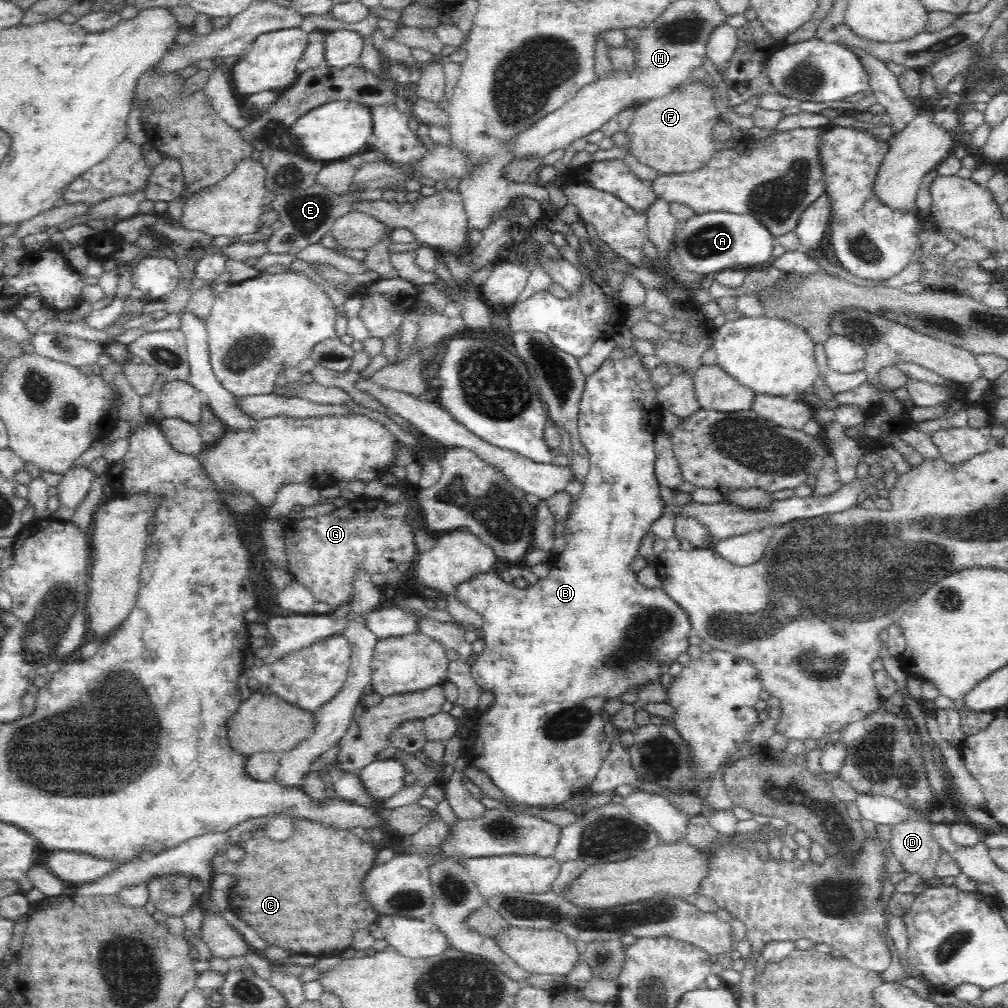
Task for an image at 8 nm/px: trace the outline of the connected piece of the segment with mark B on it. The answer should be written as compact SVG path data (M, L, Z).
M638 354L618 361L607 358L598 370L588 376L584 392L581 394L578 426L582 444L589 454L590 468L583 483L583 490L571 503L570 511L564 520L564 550L551 555L548 561L550 570L546 578L535 580L528 588L517 589L494 572L477 574L470 580L462 581L454 588L454 596L482 616L483 626L481 628L484 632L485 649L471 665L471 675L483 692L492 694L490 708L486 708L486 712L476 722L478 734L472 741L472 750L466 754L466 759L468 758L470 766L476 766L484 774L488 774L490 780L504 792L505 796L518 804L530 804L530 806L562 804L562 801L569 800L569 795L575 796L588 788L596 778L602 762L610 754L611 749L611 744L606 741L603 733L605 722L600 716L604 704L608 700L620 700L623 694L634 688L639 692L648 683L661 684L661 676L670 670L671 664L678 662L678 657L686 653L690 646L688 638L694 633L686 611L677 602L674 602L661 586L648 588L640 584L637 575L631 569L634 559L639 556L642 539L651 532L651 526L658 518L667 515L666 503L661 498L660 484L657 482L655 472L654 436L661 430L660 412L662 411L655 402L658 389L650 385L650 371L642 367Z

